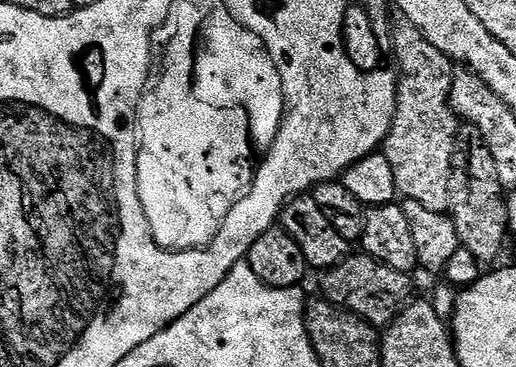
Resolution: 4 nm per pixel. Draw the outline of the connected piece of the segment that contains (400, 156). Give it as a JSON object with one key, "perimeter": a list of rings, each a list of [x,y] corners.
{"perimeter":[[[403,18],[397,21],[392,24],[392,50],[398,69],[396,109],[388,136],[382,145],[382,153],[393,167],[397,193],[404,200],[413,200],[435,212],[447,212],[450,202],[450,170],[458,127],[458,117],[448,101],[454,64],[446,54],[442,54],[442,50],[438,50],[438,46],[434,46],[434,42],[426,38],[426,34],[422,34],[422,30],[418,30],[418,26]]]}

